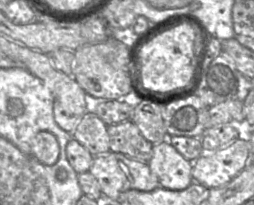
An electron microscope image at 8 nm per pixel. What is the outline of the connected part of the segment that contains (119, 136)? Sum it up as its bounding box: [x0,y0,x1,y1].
[107,119,154,162]

